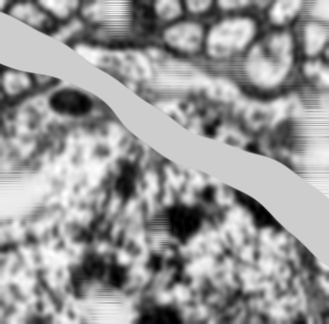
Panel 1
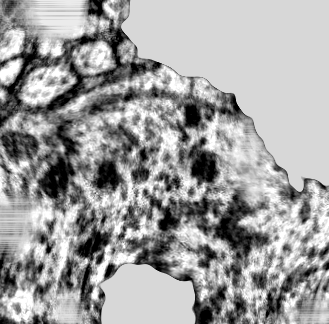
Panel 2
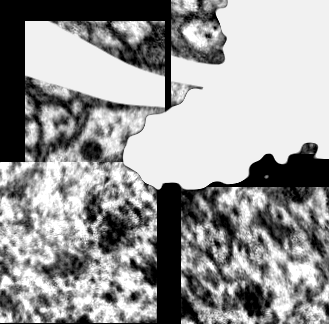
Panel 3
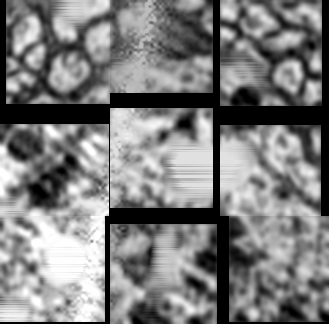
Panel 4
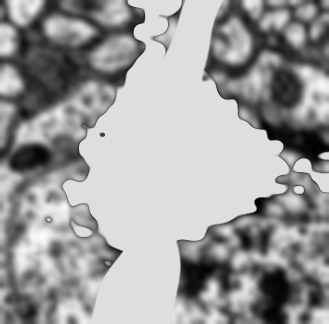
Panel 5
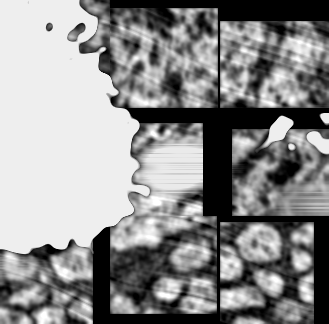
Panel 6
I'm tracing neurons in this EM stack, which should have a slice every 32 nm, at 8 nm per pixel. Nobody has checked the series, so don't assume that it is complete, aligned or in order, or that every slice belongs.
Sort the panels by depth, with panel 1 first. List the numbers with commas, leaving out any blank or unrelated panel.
1, 5, 4, 2, 6, 3

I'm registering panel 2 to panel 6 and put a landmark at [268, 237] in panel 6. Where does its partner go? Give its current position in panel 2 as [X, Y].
[30, 92]

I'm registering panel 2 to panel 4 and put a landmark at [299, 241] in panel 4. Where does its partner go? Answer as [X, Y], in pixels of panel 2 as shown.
[302, 228]

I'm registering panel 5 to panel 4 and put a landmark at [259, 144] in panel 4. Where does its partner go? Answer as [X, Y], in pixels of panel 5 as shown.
[15, 185]

